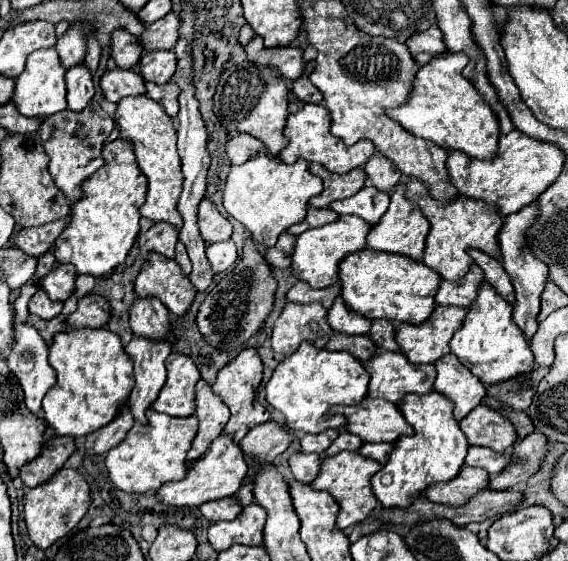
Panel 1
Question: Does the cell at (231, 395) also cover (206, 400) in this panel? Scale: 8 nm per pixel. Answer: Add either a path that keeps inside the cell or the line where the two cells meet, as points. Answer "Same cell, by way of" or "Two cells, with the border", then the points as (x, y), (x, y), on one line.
Two cells, with the border (212, 386), (213, 392), (221, 397), (221, 400), (225, 402), (231, 411), (231, 417), (225, 426), (224, 433)

